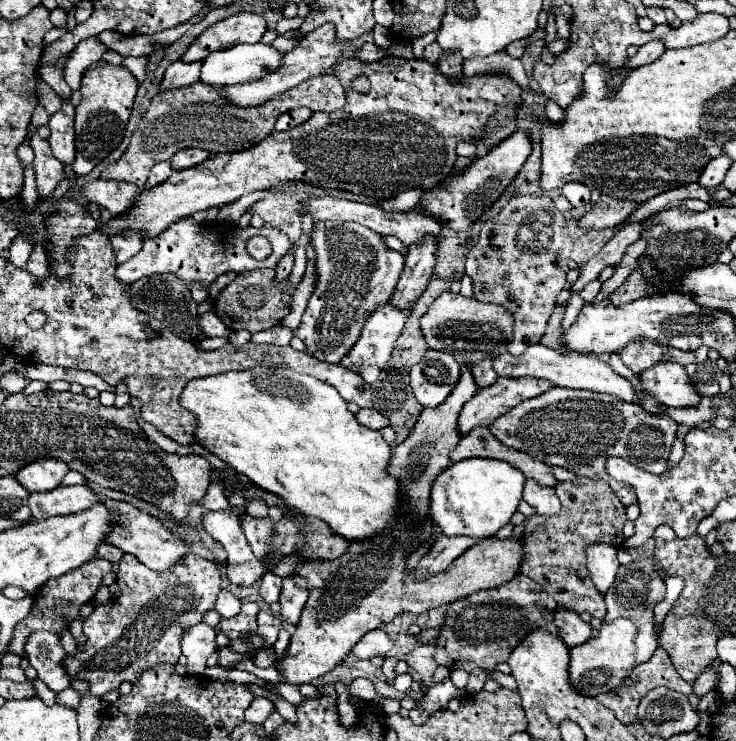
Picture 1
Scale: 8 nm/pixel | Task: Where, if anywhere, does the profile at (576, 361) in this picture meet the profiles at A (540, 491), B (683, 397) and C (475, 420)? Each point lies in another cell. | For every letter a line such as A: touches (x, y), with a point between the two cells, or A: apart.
A: apart
B: touches (654, 397)
C: touches (529, 376)

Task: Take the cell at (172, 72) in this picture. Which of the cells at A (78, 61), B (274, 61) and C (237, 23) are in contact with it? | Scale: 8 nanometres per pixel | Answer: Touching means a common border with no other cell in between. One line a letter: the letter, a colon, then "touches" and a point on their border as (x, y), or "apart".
A: apart
B: touches (200, 70)
C: touches (189, 62)

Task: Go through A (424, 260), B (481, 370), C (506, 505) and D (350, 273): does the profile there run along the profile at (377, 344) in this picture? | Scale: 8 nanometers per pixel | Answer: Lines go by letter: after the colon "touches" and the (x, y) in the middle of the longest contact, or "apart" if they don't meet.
A: touches (399, 307)
B: apart
C: apart
D: touches (361, 330)

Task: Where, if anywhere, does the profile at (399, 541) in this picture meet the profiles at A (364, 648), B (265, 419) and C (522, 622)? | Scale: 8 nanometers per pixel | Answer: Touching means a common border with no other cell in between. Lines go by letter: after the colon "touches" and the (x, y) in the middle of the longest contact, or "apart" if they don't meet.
A: touches (362, 637)
B: touches (378, 534)
C: touches (485, 589)

